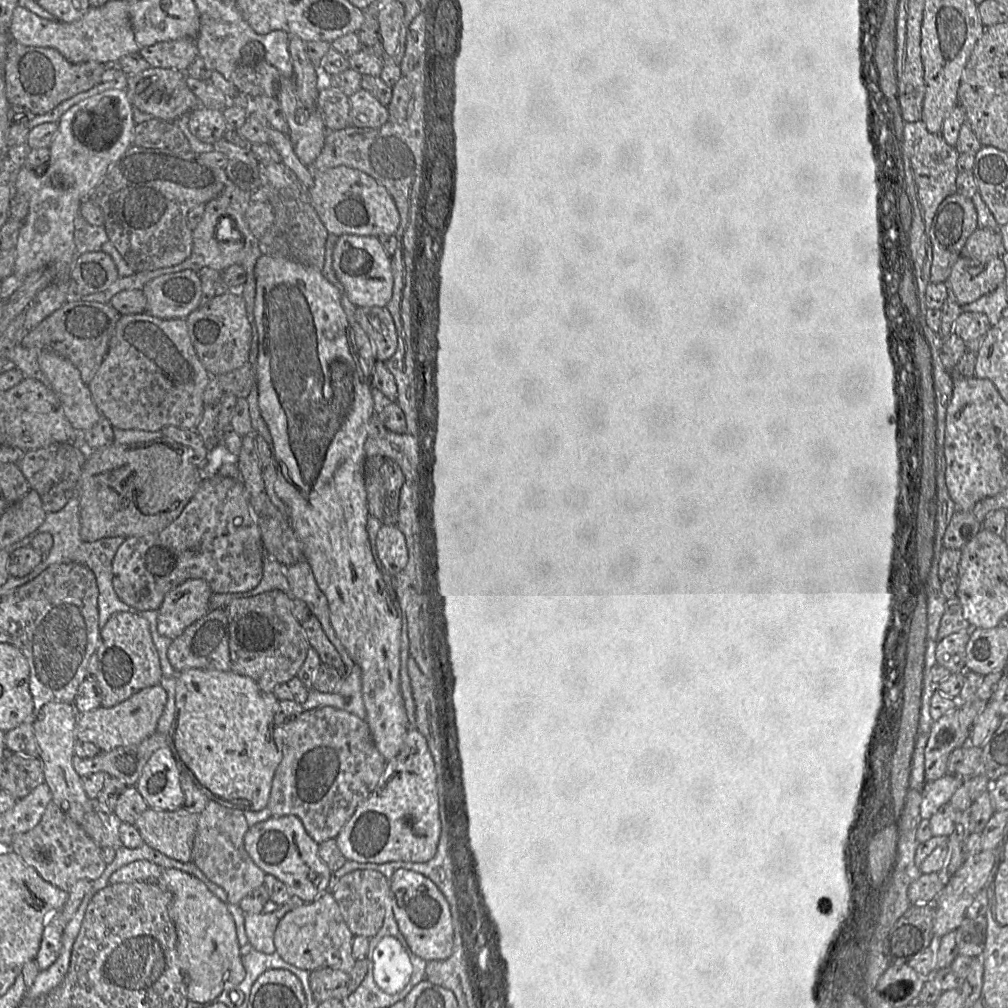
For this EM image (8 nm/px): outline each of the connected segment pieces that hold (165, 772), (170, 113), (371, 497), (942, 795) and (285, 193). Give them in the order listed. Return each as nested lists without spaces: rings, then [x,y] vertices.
[[[169,747],[156,750],[145,764],[136,788],[148,807],[175,811],[184,806],[180,767]]]
[[[153,68],[128,77],[126,88],[132,106],[154,118],[173,122],[185,113],[202,106],[196,95],[187,86],[187,75],[184,71],[174,69]]]
[[[366,457],[364,478],[369,515],[382,524],[396,525],[400,490],[405,483],[400,466],[389,457]]]
[[[950,773],[932,781],[925,782],[922,790],[920,816],[929,820],[944,804],[949,803],[956,789],[956,777]]]
[[[260,163],[262,186],[274,211],[274,222],[259,240],[262,254],[297,261],[322,271],[329,232],[311,203],[309,188],[296,174],[281,163]]]

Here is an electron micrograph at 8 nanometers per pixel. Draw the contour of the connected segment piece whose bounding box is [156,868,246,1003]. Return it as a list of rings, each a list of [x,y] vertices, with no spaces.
[[[163,868],[156,882],[172,893],[169,916],[177,932],[177,953],[186,976],[190,1001],[212,1001],[224,990],[234,989],[245,978],[236,925],[226,904],[196,877],[173,868]]]

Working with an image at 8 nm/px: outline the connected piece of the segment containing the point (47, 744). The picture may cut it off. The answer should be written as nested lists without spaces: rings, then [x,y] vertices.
[[[50,702],[45,704],[36,715],[33,723],[33,733],[38,745],[38,758],[43,764],[44,783],[51,791],[52,801],[80,825],[84,815],[89,811],[96,811],[96,805],[91,800],[81,781],[81,776],[73,767],[74,743],[76,741],[75,727],[78,719],[73,704],[64,702]]]

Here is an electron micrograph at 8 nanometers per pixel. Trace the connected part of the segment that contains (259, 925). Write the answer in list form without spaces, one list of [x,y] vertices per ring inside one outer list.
[[[292,898],[272,912],[246,914],[245,931],[248,937],[248,943],[252,948],[264,954],[274,953],[274,933],[279,921],[288,911],[300,903],[304,902]]]

